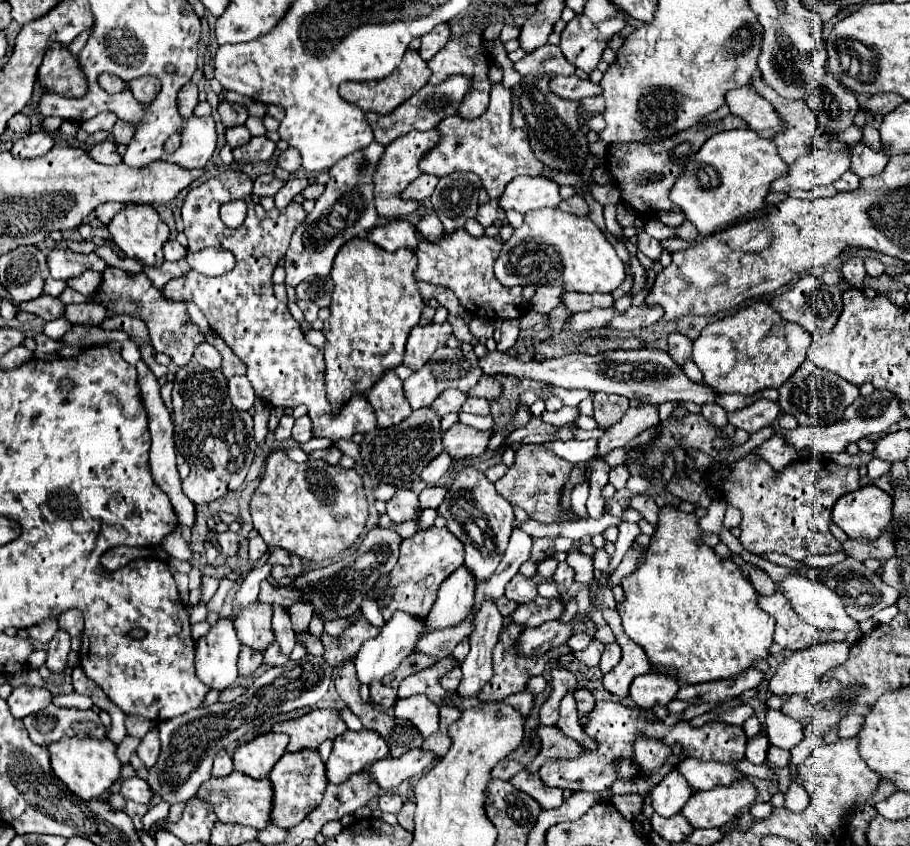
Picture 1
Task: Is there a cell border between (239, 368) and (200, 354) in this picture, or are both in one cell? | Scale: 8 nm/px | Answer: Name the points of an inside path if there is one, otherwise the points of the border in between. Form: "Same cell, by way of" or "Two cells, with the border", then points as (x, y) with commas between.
Two cells, with the border (206, 340), (221, 354), (220, 370)

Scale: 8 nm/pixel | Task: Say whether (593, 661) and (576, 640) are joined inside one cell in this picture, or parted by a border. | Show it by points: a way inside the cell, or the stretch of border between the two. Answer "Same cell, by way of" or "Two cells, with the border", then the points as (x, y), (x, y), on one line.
Two cells, with the border (572, 652), (585, 650), (594, 641), (594, 639)

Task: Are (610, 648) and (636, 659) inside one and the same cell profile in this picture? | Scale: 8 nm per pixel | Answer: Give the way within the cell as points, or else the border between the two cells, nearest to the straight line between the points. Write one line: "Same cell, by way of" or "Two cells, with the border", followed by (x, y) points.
Two cells, with the border (604, 674), (609, 673), (609, 671), (611, 671), (611, 669), (614, 669), (619, 664), (619, 661), (621, 661), (622, 649), (619, 643), (617, 642)

